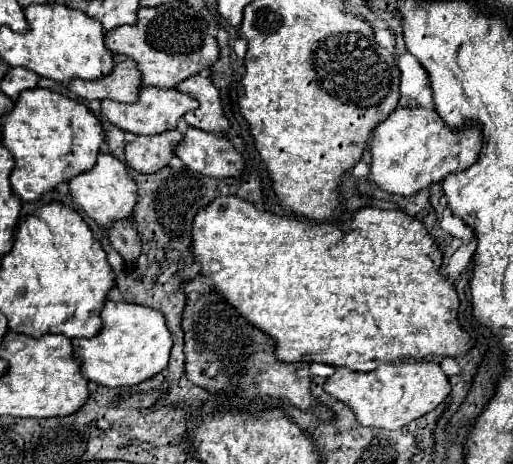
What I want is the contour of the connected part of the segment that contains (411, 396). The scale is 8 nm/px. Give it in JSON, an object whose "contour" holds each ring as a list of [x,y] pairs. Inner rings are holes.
{"contour":[[[398,361],[382,365],[370,373],[336,367],[334,375],[326,379],[324,391],[346,403],[354,411],[358,423],[392,431],[426,415],[442,403],[450,393],[450,383],[440,365],[434,361]]]}

